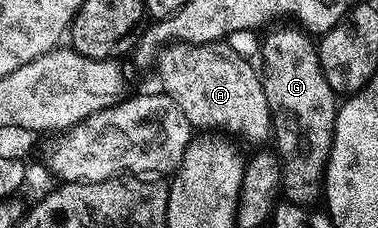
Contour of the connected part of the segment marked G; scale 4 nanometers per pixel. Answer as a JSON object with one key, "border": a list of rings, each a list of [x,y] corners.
{"border":[[[296,27],[280,29],[262,41],[262,80],[272,112],[275,152],[280,155],[280,187],[285,202],[315,206],[324,192],[324,172],[334,139],[338,94],[322,75],[318,45]]]}

